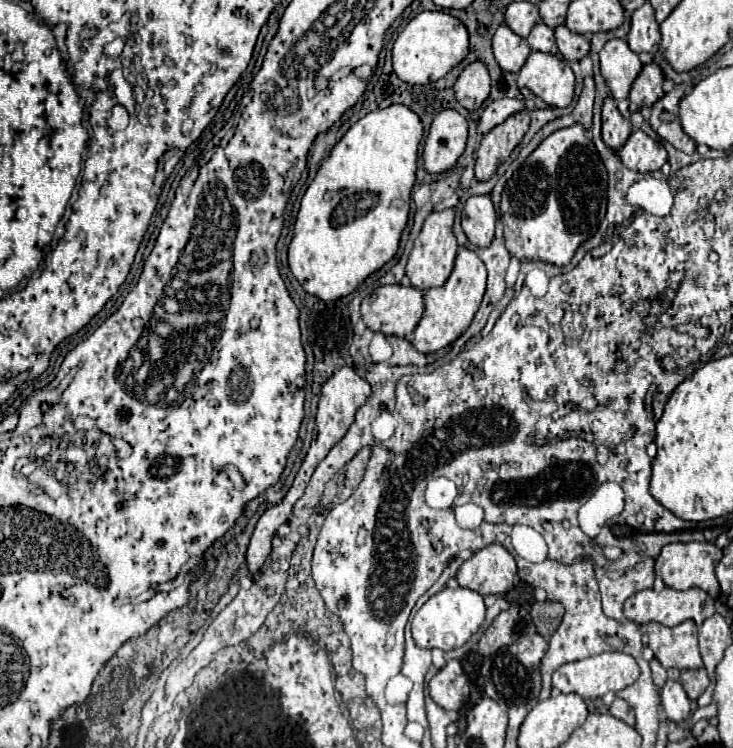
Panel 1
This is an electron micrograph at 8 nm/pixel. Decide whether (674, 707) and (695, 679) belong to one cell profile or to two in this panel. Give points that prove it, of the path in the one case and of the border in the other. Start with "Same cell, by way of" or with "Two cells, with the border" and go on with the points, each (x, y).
Two cells, with the border (678, 679), (678, 681), (681, 683), (681, 686), (685, 689), (685, 692), (687, 693), (689, 700), (694, 703)

